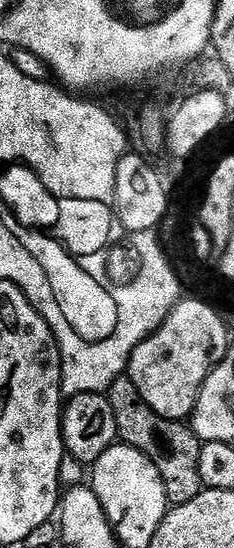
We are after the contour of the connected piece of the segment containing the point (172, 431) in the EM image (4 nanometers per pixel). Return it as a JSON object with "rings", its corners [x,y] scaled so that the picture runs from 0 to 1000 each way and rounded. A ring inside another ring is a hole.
{"rings":[[[530,682],[479,697],[462,721],[479,757],[496,761],[504,803],[650,836],[650,850],[667,850],[667,858],[684,858],[684,872],[701,872],[709,909],[731,922],[821,916],[821,909],[872,896],[855,872],[855,821],[868,805],[850,803],[825,779],[774,766],[722,766],[667,755],[667,748],[615,734],[598,712],[581,712],[551,684]]]}

